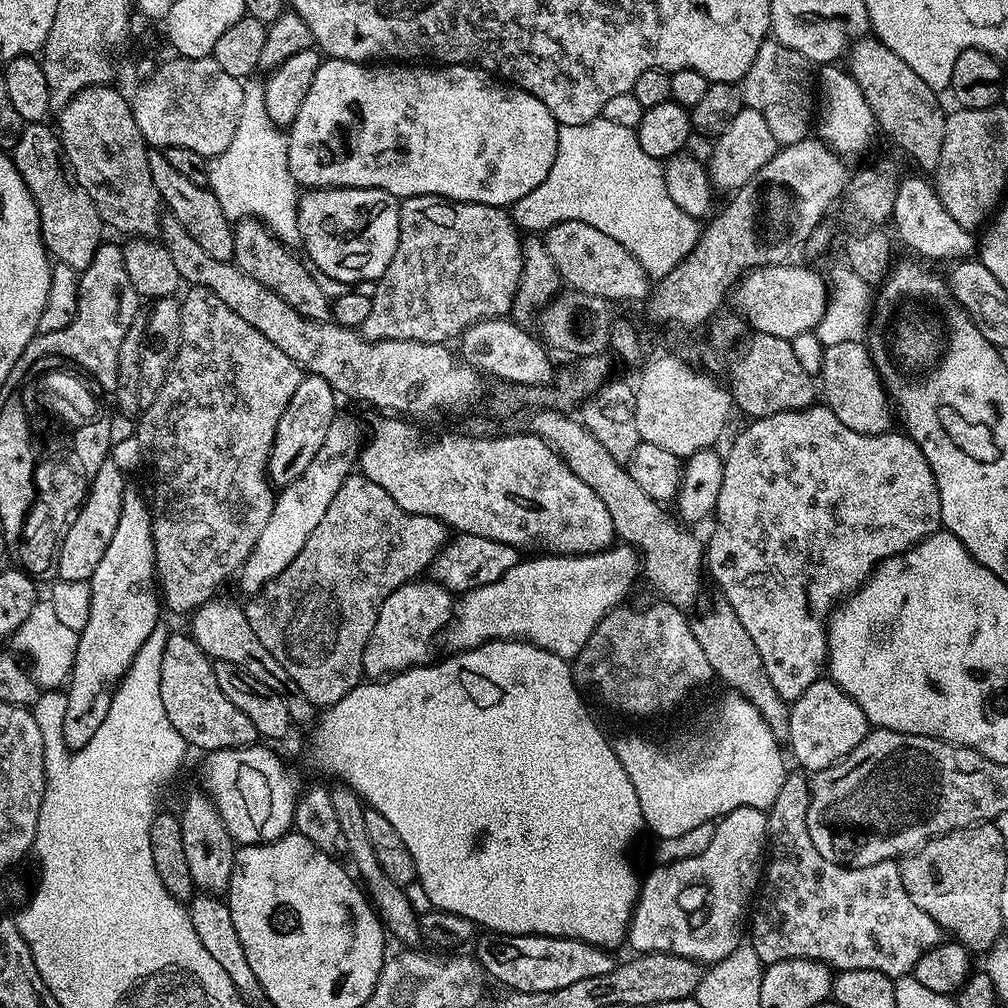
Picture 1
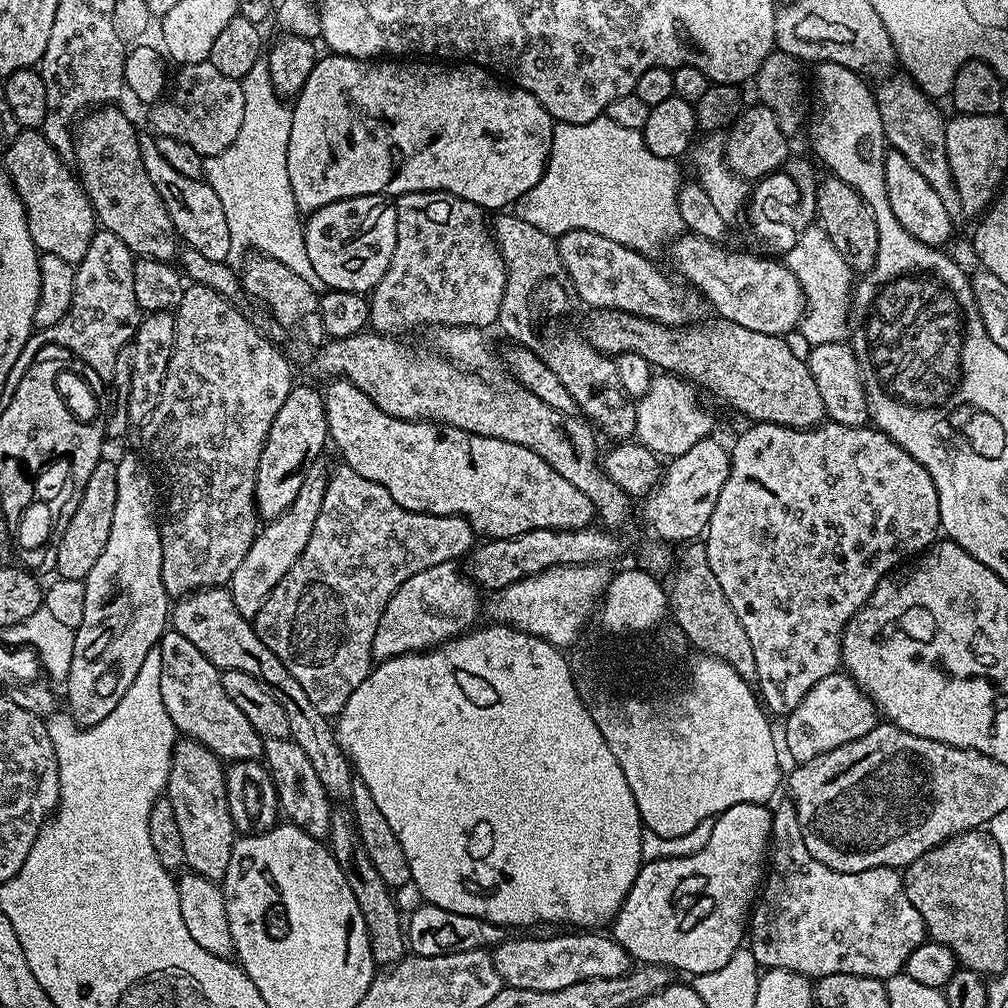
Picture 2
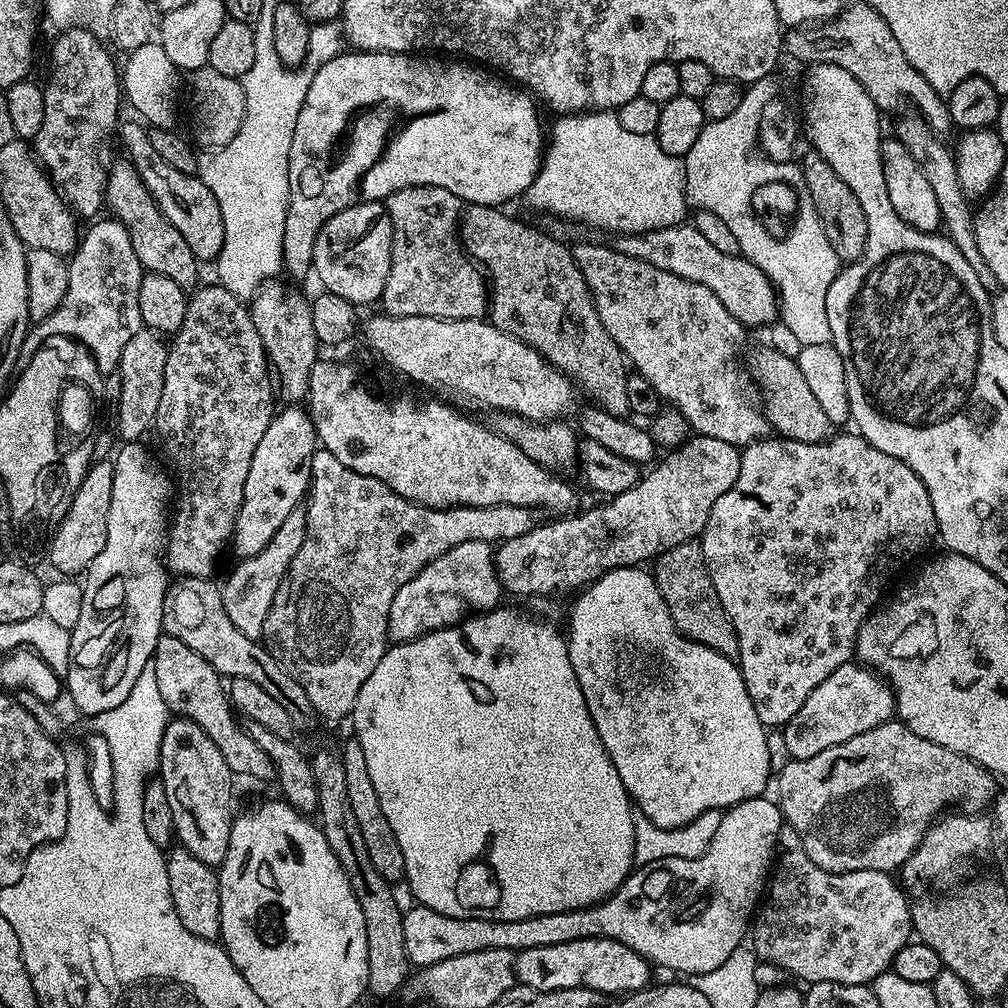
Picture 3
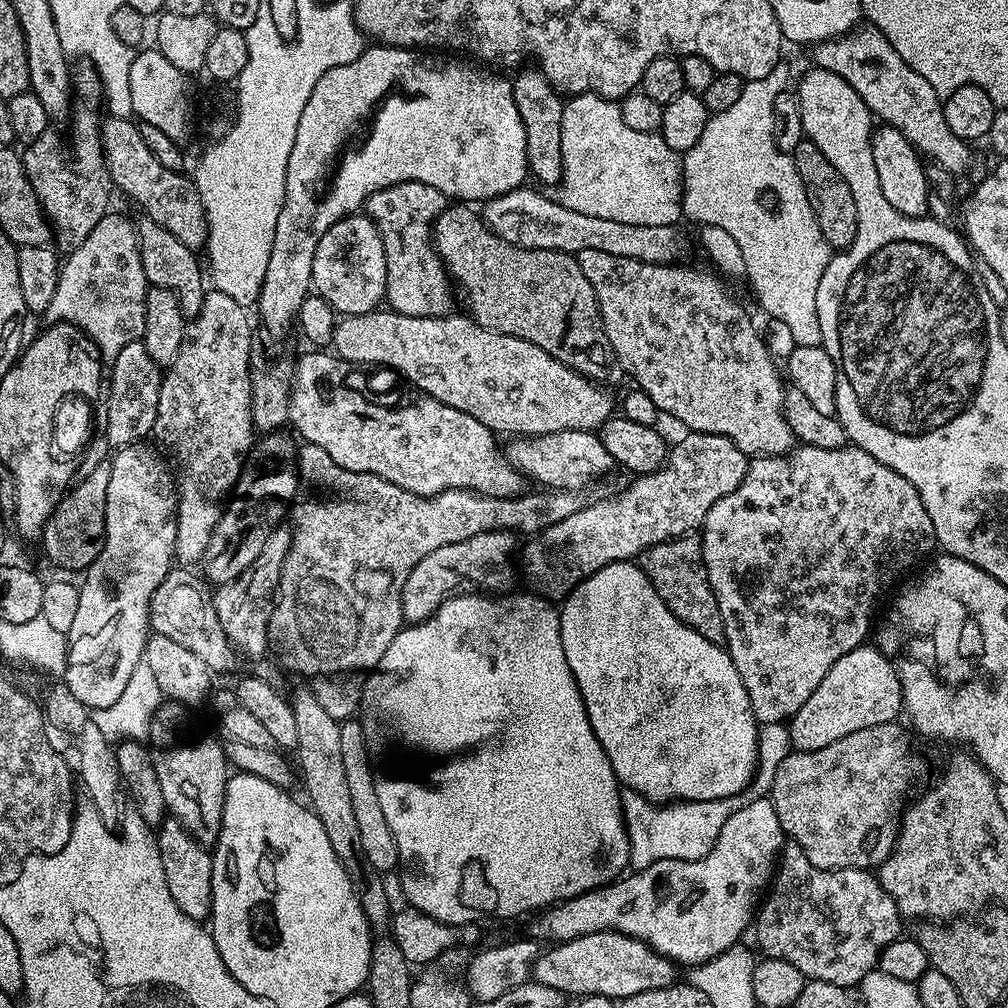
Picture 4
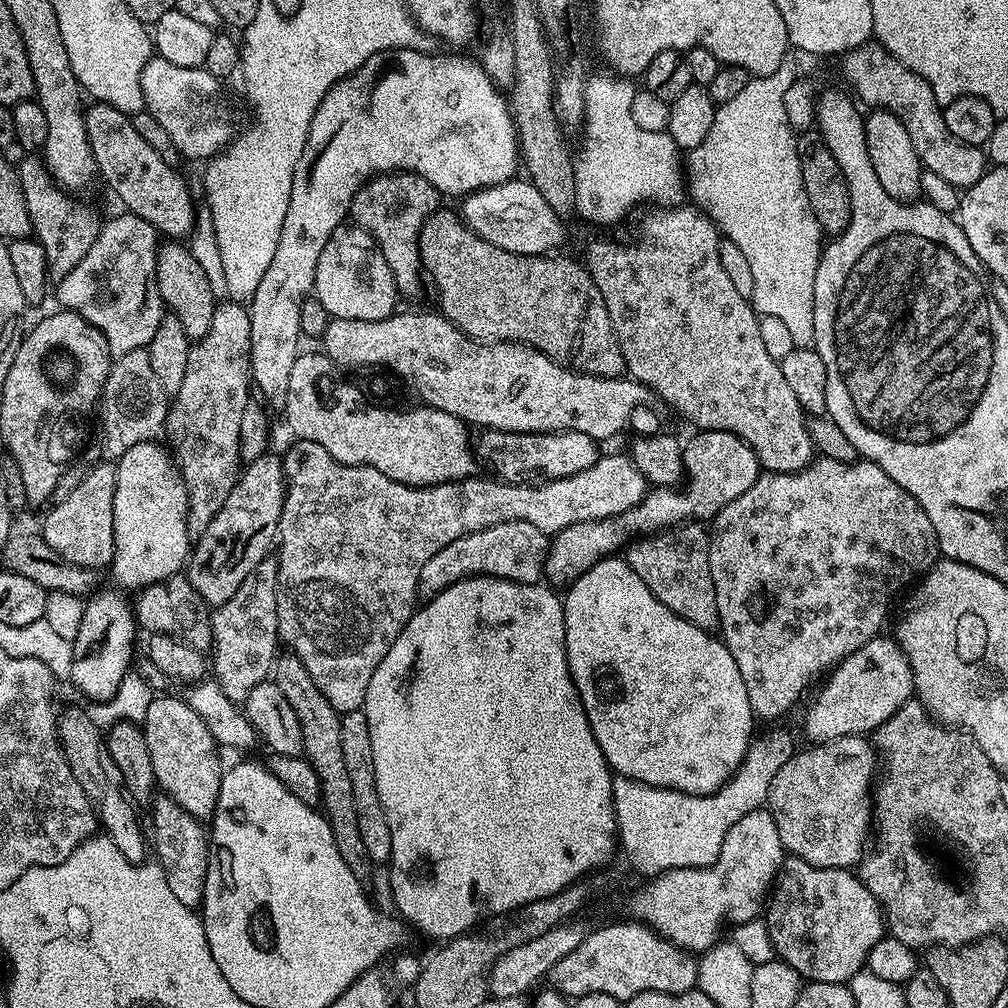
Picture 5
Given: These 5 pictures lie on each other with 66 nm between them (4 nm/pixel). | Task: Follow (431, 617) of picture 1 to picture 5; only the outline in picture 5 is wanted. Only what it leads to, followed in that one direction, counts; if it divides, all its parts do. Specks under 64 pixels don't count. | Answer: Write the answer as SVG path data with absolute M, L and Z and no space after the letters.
M498 522L498 526L486 526L474 534L466 534L450 546L442 546L426 566L422 566L419 595L424 598L437 596L448 584L464 580L468 576L497 576L523 584L541 583L544 563L548 557L549 533L530 526L530 522Z

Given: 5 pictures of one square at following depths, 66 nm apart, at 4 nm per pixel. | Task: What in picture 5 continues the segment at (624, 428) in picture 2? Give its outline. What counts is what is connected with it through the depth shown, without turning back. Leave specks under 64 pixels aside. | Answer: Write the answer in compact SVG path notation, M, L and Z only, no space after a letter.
M437 210L420 231L420 267L427 283L429 280L436 291L439 315L446 317L472 340L527 344L545 352L551 360L561 361L564 367L574 372L586 372L589 376L625 375L624 355L610 326L606 302L602 302L594 278L581 261L579 264L561 254L519 256L507 252L478 238L455 211L444 211Z

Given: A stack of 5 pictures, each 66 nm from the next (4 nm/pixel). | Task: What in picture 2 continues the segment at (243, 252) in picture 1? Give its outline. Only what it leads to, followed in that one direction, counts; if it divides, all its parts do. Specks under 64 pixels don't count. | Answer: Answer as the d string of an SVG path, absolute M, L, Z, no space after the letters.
M252 254L244 262L244 276L242 272L243 291L247 295L249 292L250 295L264 300L265 306L272 311L273 318L294 339L319 345L325 339L326 333L323 328L322 314L320 313L320 296L314 285L306 282L306 278L298 278L298 274L294 274L294 270L290 270L290 266L286 266L269 256Z

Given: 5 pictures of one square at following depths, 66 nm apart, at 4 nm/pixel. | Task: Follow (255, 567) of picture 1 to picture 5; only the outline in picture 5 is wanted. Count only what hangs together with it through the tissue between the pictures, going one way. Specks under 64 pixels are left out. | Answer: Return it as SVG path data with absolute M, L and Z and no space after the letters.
M257 570L251 572L242 586L220 608L210 616L212 626L212 647L210 649L210 668L214 679L222 686L222 694L235 704L243 705L244 699L263 680L269 679L272 666L276 662L278 649L276 639L282 636L278 622L278 602L276 601L275 571Z

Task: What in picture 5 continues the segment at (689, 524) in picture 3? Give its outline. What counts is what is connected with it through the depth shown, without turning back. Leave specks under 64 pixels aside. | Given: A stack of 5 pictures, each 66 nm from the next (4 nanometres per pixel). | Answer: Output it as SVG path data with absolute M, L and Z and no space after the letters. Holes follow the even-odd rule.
M700 430L682 448L686 485L670 488L653 487L638 506L626 510L621 516L608 520L587 520L555 533L548 546L544 563L544 576L552 586L567 586L582 573L590 570L599 560L611 557L625 547L637 534L656 534L665 528L685 522L704 522L715 517L734 498L746 494L762 471L756 451L733 432ZM708 516L708 517L707 517ZM636 532L636 533L635 533ZM549 580L549 581L548 581Z

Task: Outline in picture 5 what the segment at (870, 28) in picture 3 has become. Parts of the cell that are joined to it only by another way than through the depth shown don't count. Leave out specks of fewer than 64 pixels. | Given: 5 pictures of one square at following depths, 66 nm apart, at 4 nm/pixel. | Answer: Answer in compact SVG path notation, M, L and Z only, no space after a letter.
M867 42L845 52L840 61L840 68L849 86L856 91L855 99L861 105L869 104L869 109L884 108L894 114L898 122L906 126L906 134L910 134L910 142L927 171L938 174L956 190L967 190L971 184L978 182L978 178L984 176L985 149L979 144L962 142L954 138L950 130L946 130L944 109L934 98L930 86L918 74L914 74L914 70L898 62L894 54L890 54L878 42Z

